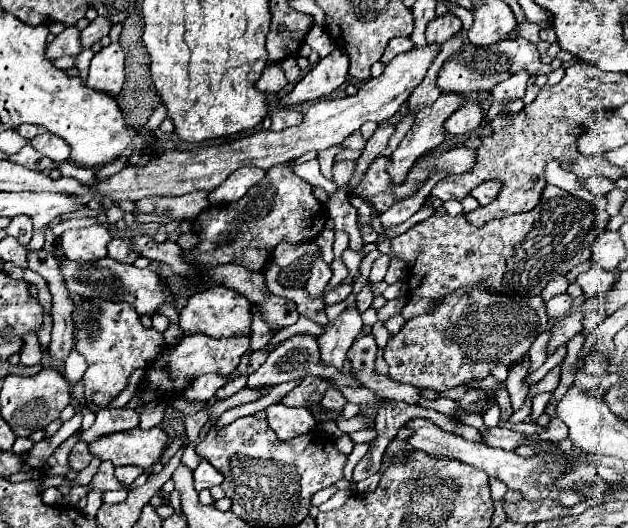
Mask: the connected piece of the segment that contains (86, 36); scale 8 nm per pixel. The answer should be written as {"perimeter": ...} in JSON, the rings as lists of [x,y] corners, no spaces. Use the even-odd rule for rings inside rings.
{"perimeter":[[[97,17],[95,21],[91,21],[91,23],[81,31],[83,49],[91,47],[91,45],[97,43],[101,37],[109,35],[109,31],[111,31],[111,21],[107,21],[107,17]]]}

